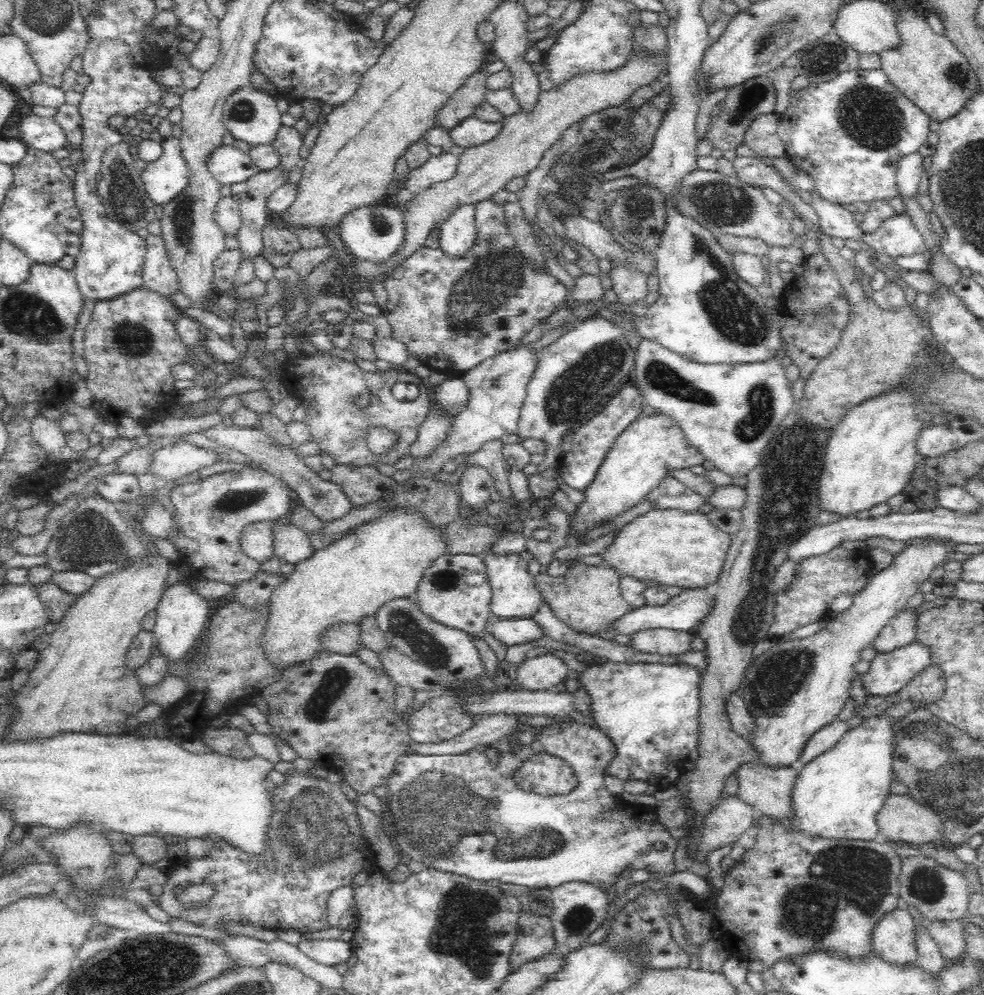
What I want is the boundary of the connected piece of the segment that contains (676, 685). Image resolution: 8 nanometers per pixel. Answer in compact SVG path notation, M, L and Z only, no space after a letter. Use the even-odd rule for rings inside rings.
M608 660L600 663L599 665L593 665L588 667L586 671L576 677L579 681L580 686L584 687L590 695L591 701L591 716L596 721L598 729L604 731L605 736L608 736L616 748L616 757L606 766L606 775L614 775L620 780L644 780L648 784L657 787L660 791L670 788L670 786L675 786L676 779L683 775L687 769L684 767L689 760L690 752L698 750L698 742L700 742L700 682L701 674L698 670L686 663L676 663L676 664L664 664L664 663L616 663L610 662Z

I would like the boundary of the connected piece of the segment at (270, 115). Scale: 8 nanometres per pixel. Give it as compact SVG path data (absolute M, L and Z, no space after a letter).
M244 85L237 88L224 101L223 121L228 132L235 139L243 140L248 144L257 145L268 143L271 144L275 134L282 126L280 116L282 114L276 99L261 89L256 89L253 85Z

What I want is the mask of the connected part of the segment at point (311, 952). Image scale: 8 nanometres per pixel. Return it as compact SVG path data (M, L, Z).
M302 939L298 945L306 957L324 966L346 963L353 956L350 942L338 940Z

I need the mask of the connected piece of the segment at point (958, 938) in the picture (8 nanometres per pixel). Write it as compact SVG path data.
M933 920L928 927L930 936L936 941L946 962L954 964L962 960L962 956L967 955L964 930L960 920Z

